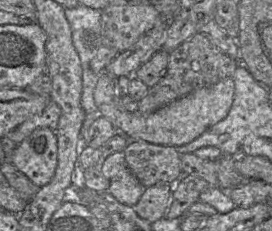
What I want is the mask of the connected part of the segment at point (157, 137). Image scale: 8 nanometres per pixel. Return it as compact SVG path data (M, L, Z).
M102 72L94 89L94 101L100 115L108 119L114 127L130 141L143 140L163 146L182 146L204 133L209 127L223 120L229 113L234 100L235 85L232 78L224 79L212 86L194 90L157 111L141 115L130 113L122 106L117 78Z

